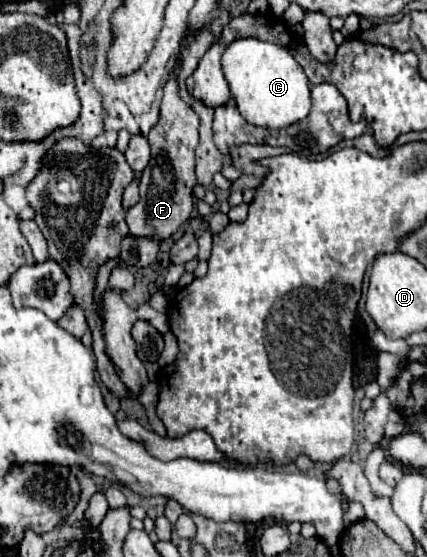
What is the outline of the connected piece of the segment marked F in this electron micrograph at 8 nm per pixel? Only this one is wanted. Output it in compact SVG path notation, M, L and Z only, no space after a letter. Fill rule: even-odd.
M174 76L164 84L160 102L160 122L148 134L152 158L140 176L140 202L126 212L130 236L146 236L152 240L170 238L192 212L192 188L196 186L194 174L194 148L198 144L198 116L180 100L178 82Z

